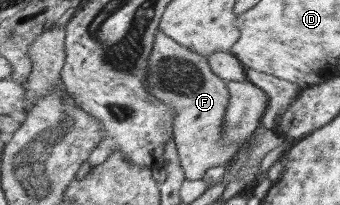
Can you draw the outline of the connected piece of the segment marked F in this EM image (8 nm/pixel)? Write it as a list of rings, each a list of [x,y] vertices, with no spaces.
[[[158,31],[148,58],[146,89],[174,112],[172,132],[181,168],[187,180],[199,180],[206,170],[223,166],[235,154],[241,153],[243,140],[226,144],[222,140],[222,122],[226,116],[230,92],[226,82],[213,74],[208,58],[181,46]]]

